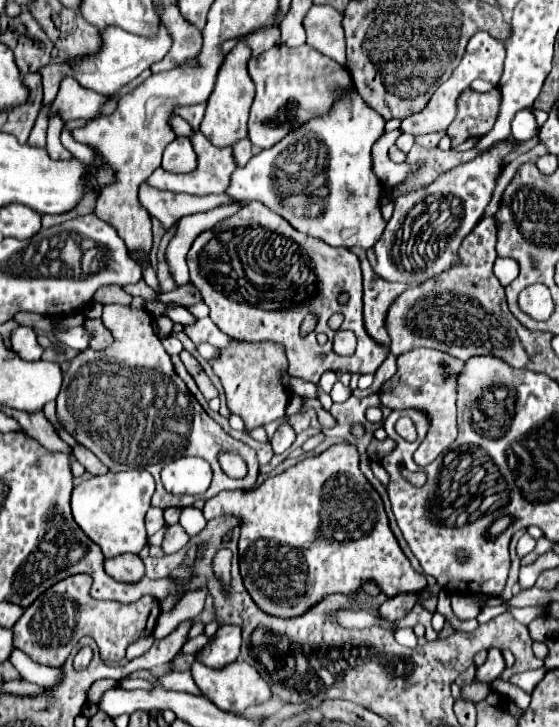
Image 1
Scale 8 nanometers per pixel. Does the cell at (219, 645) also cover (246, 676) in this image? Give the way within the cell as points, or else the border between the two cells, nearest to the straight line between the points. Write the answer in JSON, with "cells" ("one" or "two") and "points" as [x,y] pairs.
{"cells":"two","points":[[195,661],[215,669],[220,669],[239,659]]}

